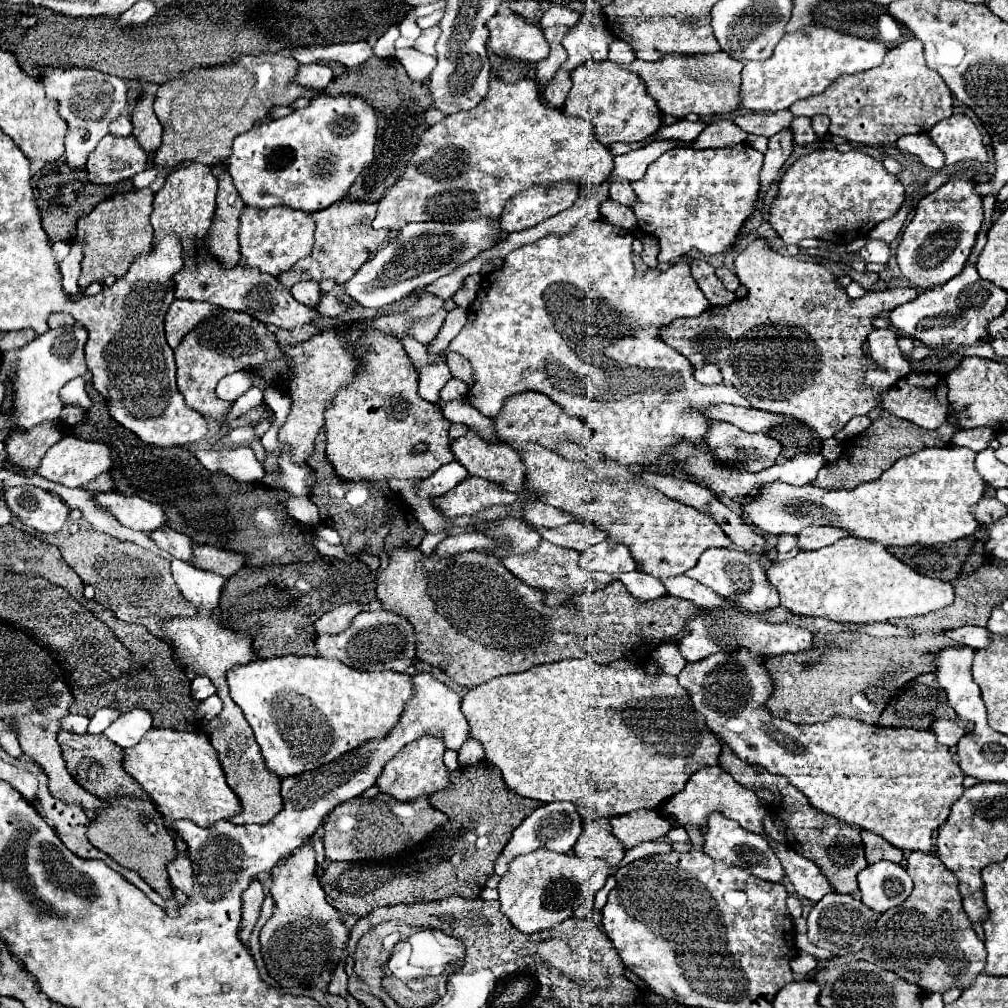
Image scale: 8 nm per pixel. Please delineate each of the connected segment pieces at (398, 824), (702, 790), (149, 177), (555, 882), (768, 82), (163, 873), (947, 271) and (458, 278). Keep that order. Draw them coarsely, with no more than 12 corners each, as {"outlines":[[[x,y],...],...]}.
{"outlines":[[[379,793],[333,809],[329,861],[397,857],[447,815]],[[721,767],[695,773],[659,815],[707,827],[715,811],[765,835],[765,807]],[[145,169],[137,173],[131,183],[133,187],[149,187],[159,169]],[[519,855],[497,887],[521,933],[553,929],[617,867]],[[807,25],[747,61],[741,109],[781,111],[887,47]],[[109,799],[87,839],[163,899],[175,841],[151,801]],[[965,173],[919,201],[897,263],[923,293],[959,275],[983,201]],[[497,247],[481,251],[477,259],[433,281],[427,291],[447,301],[463,287],[467,275],[479,273],[483,263],[497,259]]]}

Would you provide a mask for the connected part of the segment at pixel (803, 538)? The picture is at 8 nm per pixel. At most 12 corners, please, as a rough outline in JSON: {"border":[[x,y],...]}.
{"border":[[805,527],[797,533],[797,549],[815,551],[843,537],[835,527]]}

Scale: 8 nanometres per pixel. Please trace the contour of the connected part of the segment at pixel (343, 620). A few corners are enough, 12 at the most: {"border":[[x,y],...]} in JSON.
{"border":[[345,603],[315,623],[317,635],[345,631],[363,611],[361,603]]}

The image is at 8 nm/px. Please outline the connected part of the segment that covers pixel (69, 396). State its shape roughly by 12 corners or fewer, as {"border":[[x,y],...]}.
{"border":[[83,377],[61,389],[61,401],[89,409],[93,401],[85,393]]}

